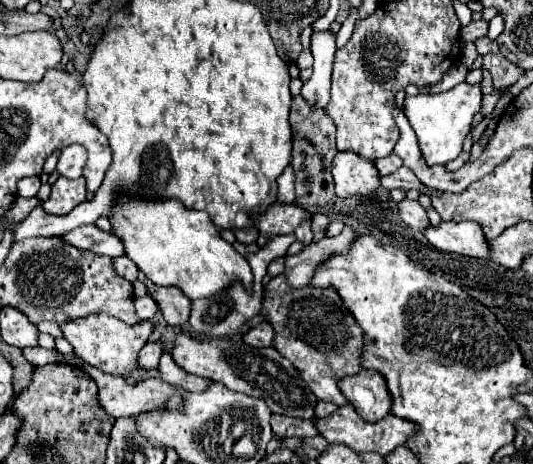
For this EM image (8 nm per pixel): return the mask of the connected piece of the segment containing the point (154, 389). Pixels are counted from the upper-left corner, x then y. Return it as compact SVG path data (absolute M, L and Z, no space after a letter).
M83 363L81 367L83 371L87 371L97 387L99 387L99 401L103 405L103 409L111 415L111 417L133 417L133 415L139 415L139 413L145 413L145 411L157 411L157 409L179 409L183 405L183 393L187 393L185 389L181 387L175 387L175 385L169 385L169 383L163 383L161 379L145 379L145 381L139 381L135 385L127 385L123 377L111 377L87 363Z

